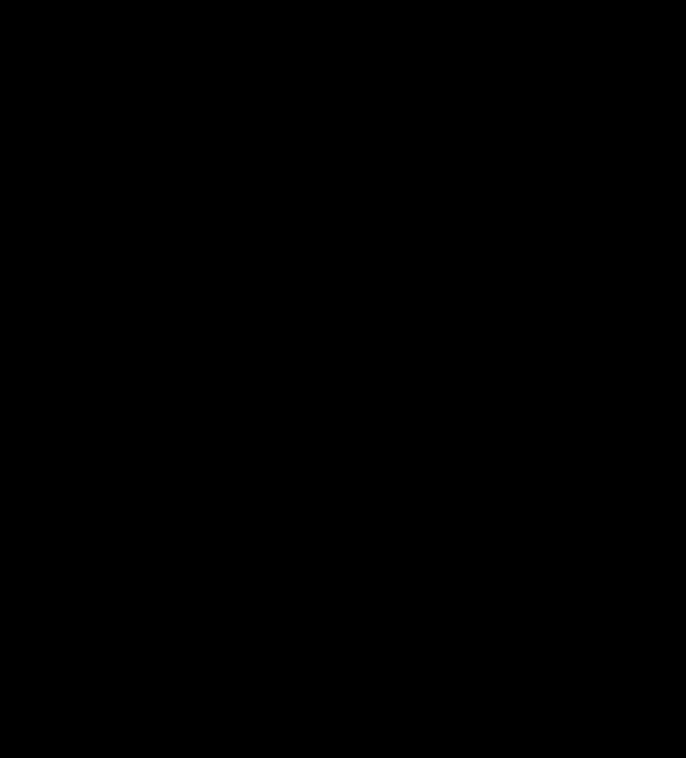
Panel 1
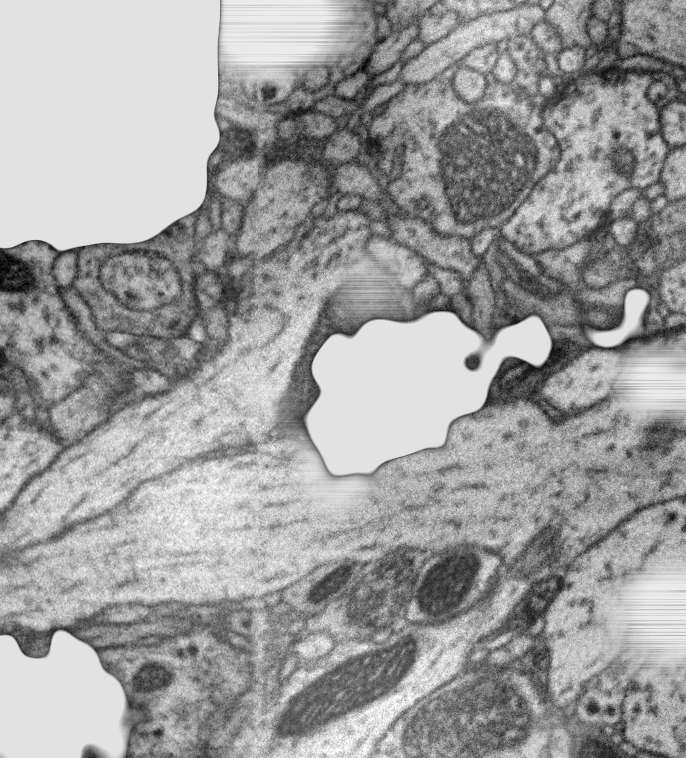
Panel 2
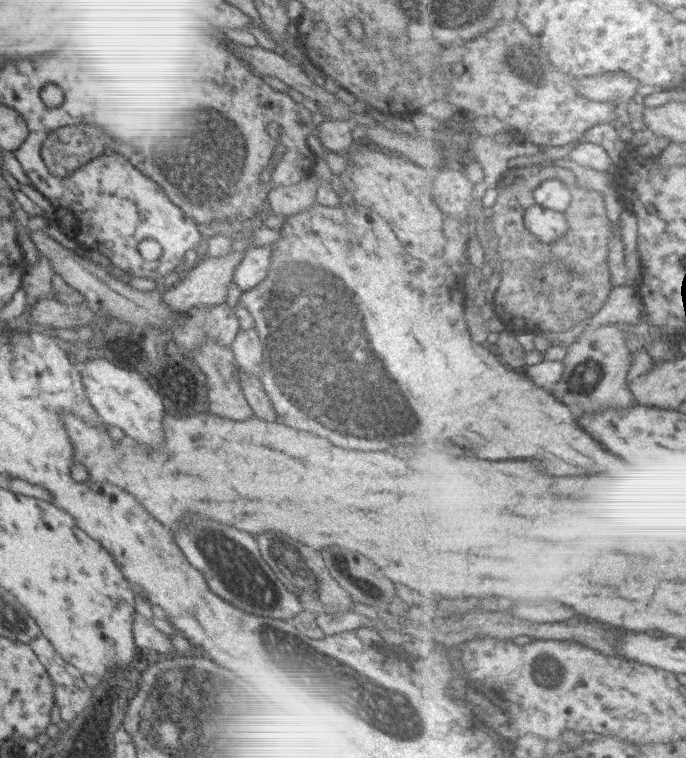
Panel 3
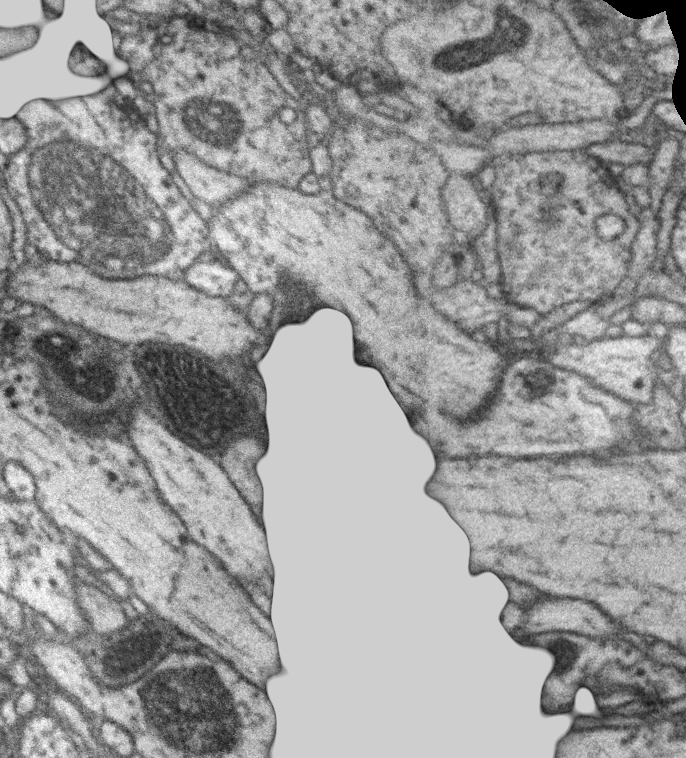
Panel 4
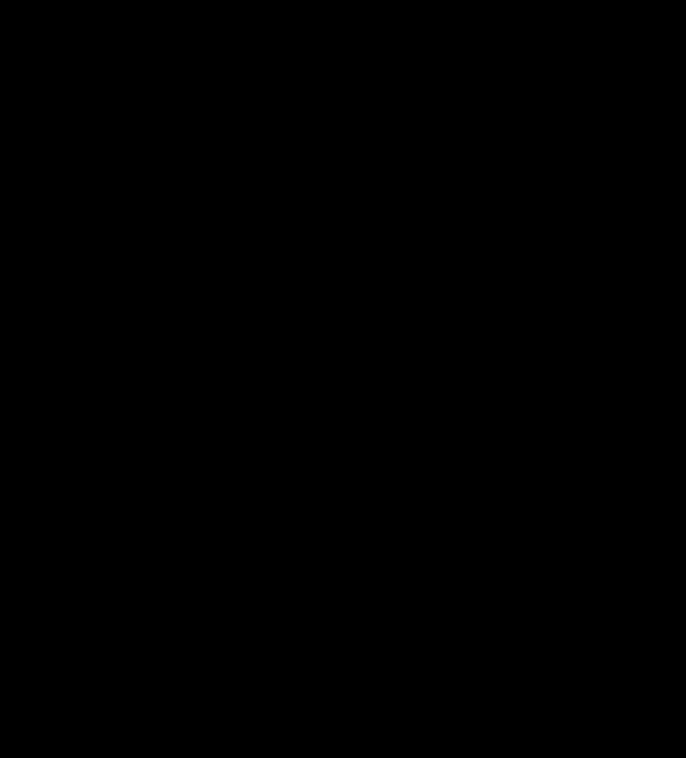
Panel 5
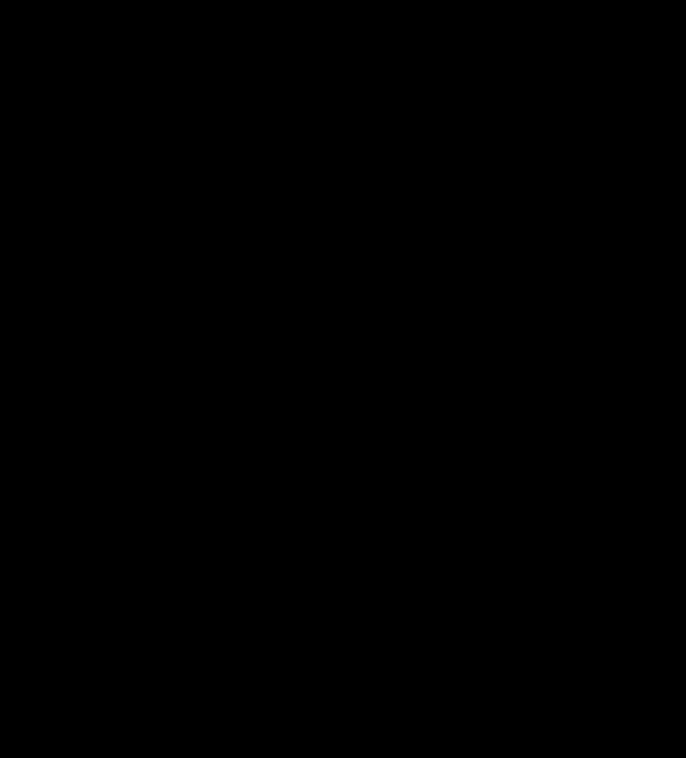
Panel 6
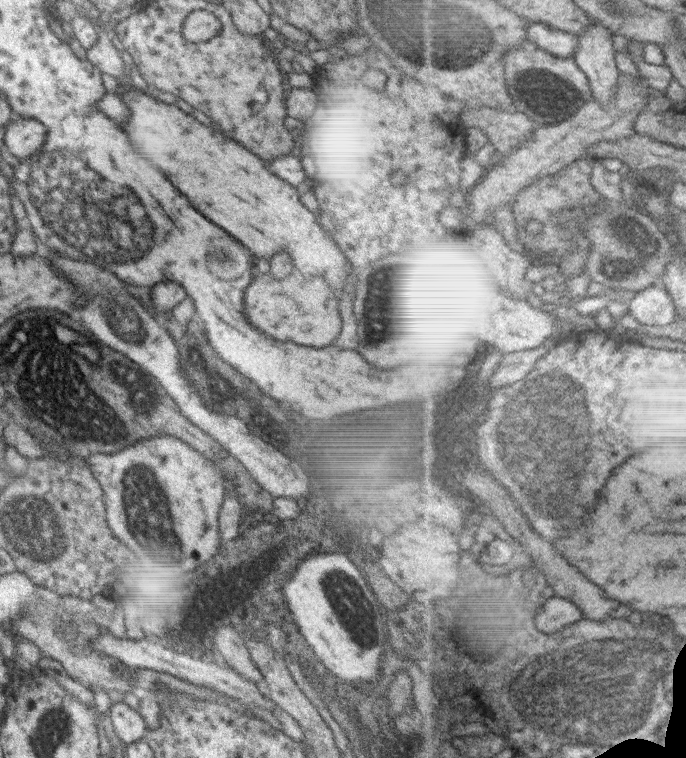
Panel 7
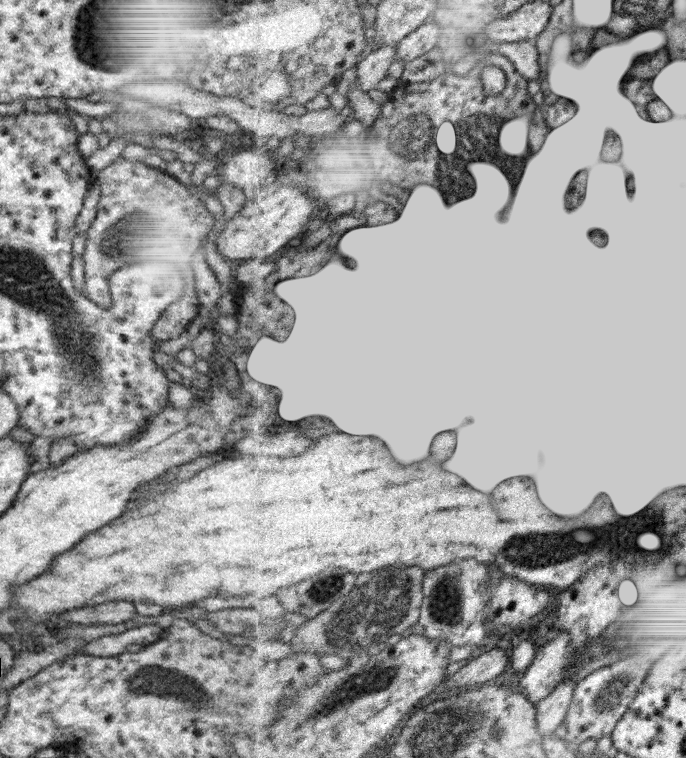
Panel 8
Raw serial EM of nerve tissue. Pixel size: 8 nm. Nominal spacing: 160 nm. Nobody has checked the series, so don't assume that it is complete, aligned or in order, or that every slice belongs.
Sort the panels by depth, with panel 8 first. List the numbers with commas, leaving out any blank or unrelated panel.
8, 2, 3, 4, 7

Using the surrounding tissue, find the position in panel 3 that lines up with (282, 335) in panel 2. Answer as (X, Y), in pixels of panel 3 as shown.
(403, 335)

